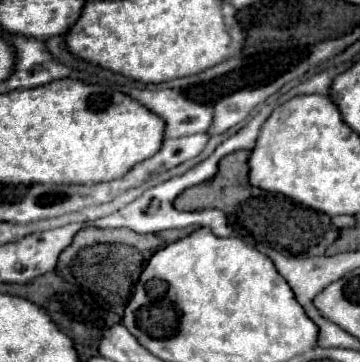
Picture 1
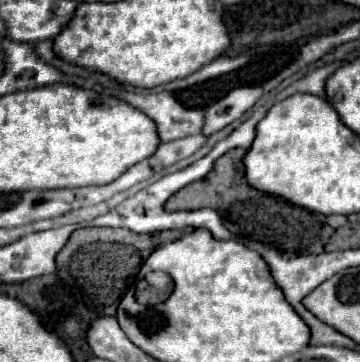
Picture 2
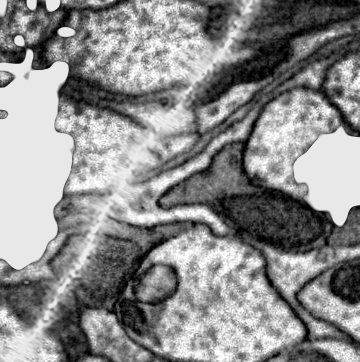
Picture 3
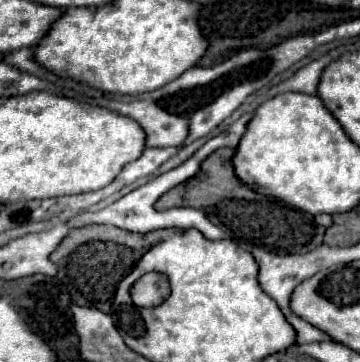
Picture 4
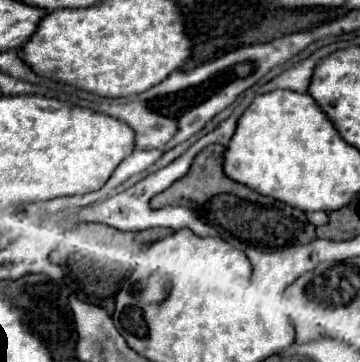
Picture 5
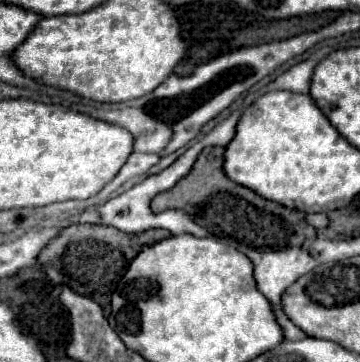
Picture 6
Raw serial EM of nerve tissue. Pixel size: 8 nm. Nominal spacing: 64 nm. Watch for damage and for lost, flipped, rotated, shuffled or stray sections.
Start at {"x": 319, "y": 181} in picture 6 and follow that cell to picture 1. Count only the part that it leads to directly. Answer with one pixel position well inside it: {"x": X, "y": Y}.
{"x": 306, "y": 151}

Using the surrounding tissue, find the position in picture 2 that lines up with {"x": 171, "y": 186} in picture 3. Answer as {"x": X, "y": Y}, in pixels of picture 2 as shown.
{"x": 168, "y": 191}

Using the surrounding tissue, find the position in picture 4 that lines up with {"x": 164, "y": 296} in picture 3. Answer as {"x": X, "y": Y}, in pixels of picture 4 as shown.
{"x": 161, "y": 301}

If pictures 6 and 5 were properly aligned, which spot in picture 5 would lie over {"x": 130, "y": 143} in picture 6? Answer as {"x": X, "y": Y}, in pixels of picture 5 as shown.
{"x": 126, "y": 141}

